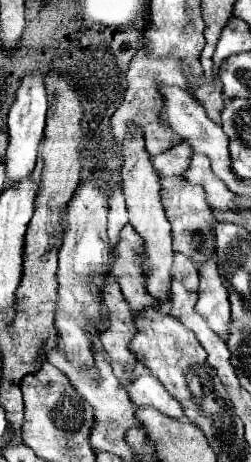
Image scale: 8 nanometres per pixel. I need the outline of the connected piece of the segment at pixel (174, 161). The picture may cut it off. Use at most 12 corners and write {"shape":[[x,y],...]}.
{"shape":[[186,142],[149,160],[158,173],[183,177],[193,149]]}

